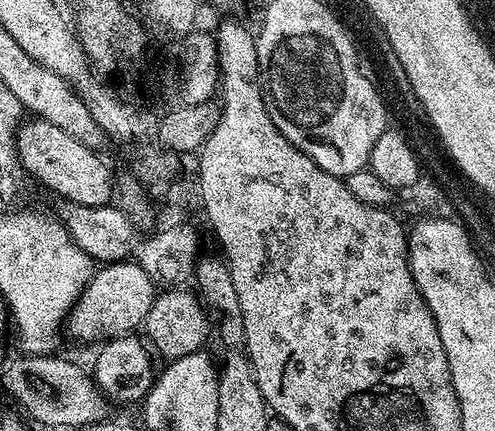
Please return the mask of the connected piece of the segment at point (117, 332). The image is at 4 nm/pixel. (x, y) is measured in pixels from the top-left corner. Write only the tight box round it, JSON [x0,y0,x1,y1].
[65,259,157,344]

